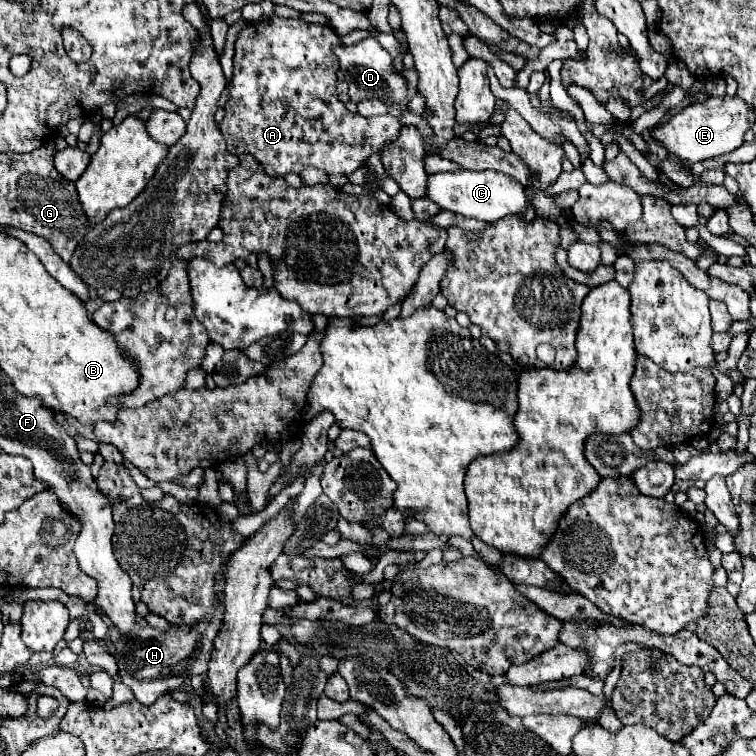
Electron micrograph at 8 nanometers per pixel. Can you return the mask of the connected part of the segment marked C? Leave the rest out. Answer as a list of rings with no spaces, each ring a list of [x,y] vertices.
[[[450,171],[450,173],[434,173],[428,175],[426,197],[434,201],[438,207],[460,213],[464,217],[482,219],[482,221],[500,221],[508,215],[518,215],[526,209],[528,199],[524,195],[524,187],[508,175],[500,175],[496,171]]]

